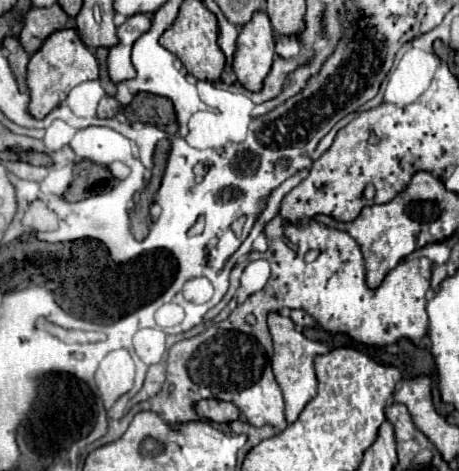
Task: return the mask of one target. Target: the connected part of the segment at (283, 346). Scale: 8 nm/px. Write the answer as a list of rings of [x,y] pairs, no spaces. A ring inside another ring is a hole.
[[[269,313],[269,329],[273,335],[273,347],[275,347],[275,355],[273,355],[273,373],[275,379],[283,391],[283,399],[285,399],[285,417],[289,423],[293,423],[299,413],[303,411],[303,407],[315,397],[317,393],[317,377],[313,371],[313,359],[317,355],[327,353],[329,349],[317,341],[309,341],[305,339],[301,333],[295,331],[293,321],[289,317],[281,317],[279,313]]]

